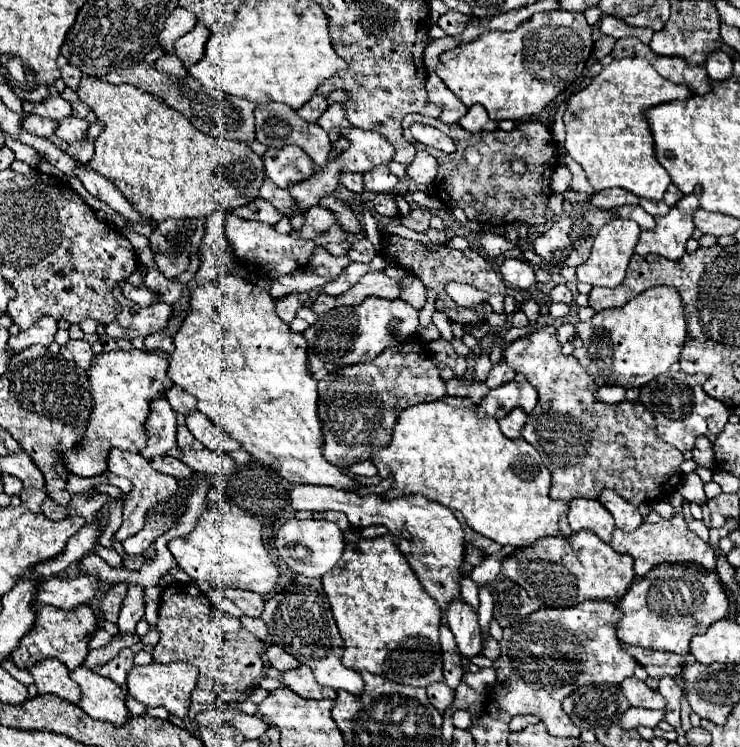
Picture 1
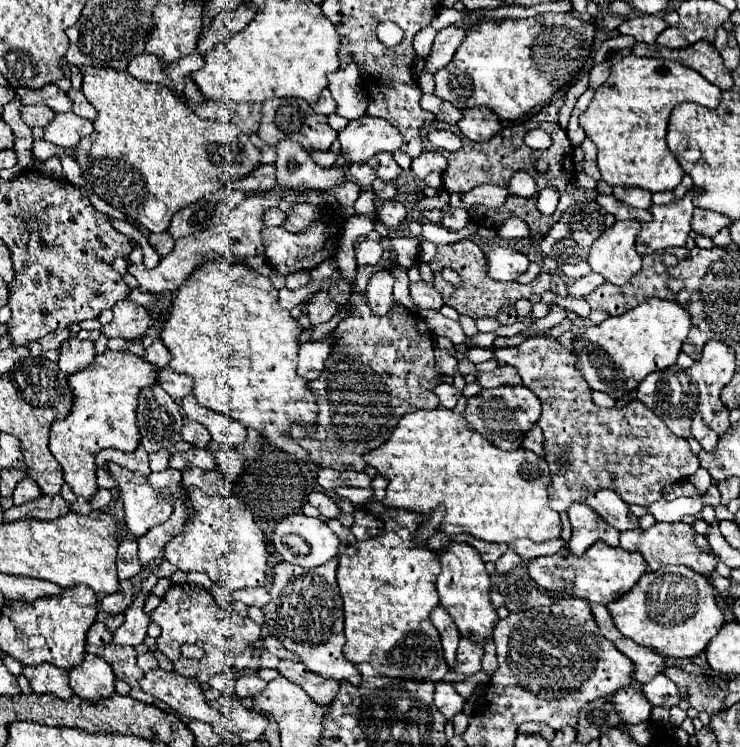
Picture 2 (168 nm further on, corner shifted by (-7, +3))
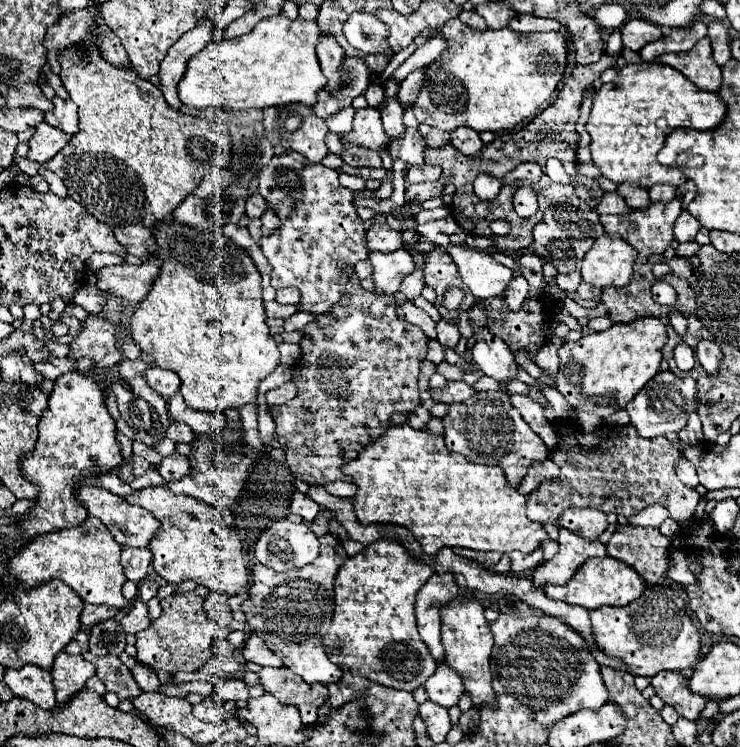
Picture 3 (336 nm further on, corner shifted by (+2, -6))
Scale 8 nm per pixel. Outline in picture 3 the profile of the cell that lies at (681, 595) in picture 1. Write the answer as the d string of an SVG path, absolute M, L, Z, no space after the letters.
M652 585L626 607L598 607L590 611L590 621L598 649L622 659L632 675L654 677L660 671L684 671L698 661L700 633L688 615L686 597L670 587Z

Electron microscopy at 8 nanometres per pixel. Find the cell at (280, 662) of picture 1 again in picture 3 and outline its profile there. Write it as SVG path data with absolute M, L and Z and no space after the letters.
M254 633L248 637L248 641L242 649L242 655L246 661L258 663L262 667L282 667L282 661L268 649L264 639L260 635L254 635Z

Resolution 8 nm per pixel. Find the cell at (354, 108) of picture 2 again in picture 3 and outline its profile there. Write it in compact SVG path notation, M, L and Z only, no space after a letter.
M320 35L316 43L316 53L320 59L322 73L330 79L326 85L326 91L336 91L340 85L340 69L342 69L342 59L344 59L344 49L338 45L338 41L332 35Z

